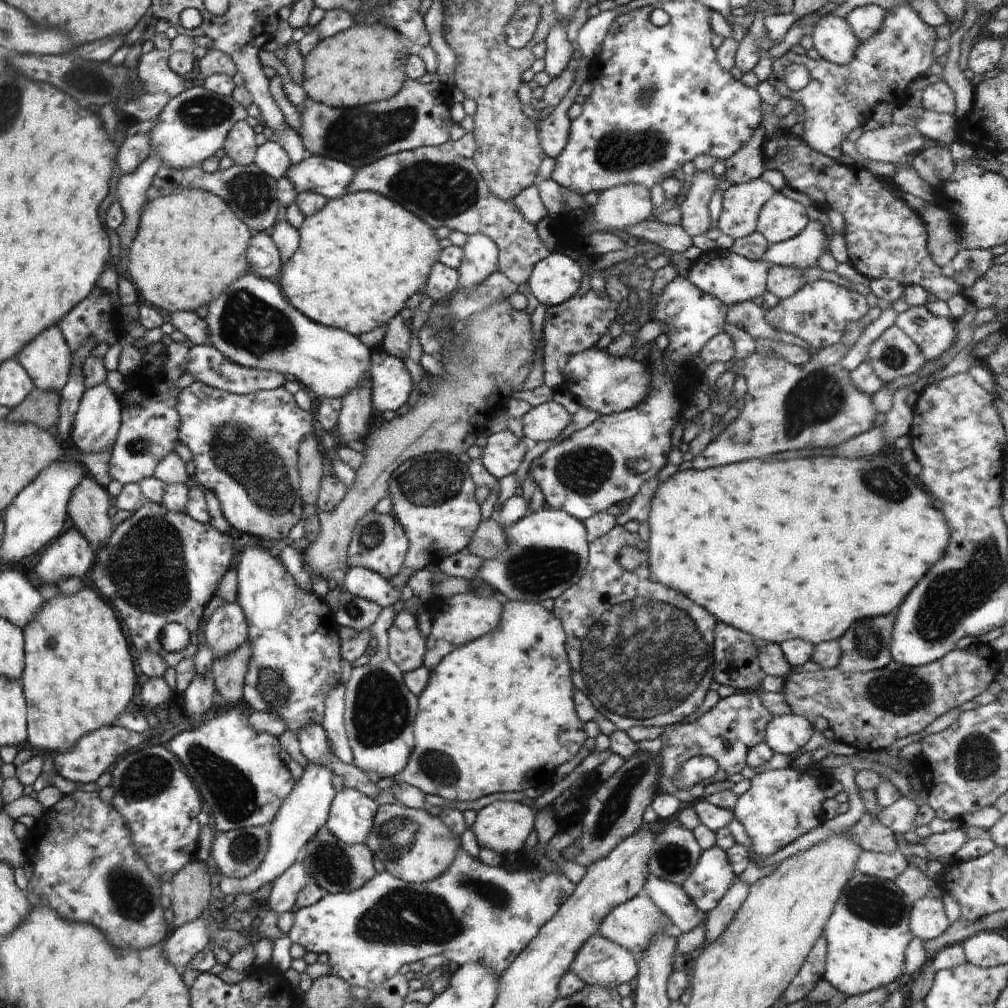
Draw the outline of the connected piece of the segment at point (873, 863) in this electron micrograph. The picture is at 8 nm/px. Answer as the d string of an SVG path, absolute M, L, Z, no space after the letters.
M900 849L891 853L873 853L863 850L855 864L855 870L865 875L894 881L908 866L909 863Z

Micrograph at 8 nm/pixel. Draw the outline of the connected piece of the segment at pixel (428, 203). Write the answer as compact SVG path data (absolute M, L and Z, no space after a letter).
M467 132L457 141L448 141L440 146L421 146L411 151L397 152L386 155L376 162L355 169L351 184L346 187L346 193L366 191L390 197L401 204L417 217L420 217L433 229L448 226L453 231L467 235L480 233L491 238L499 250L498 270L502 271L514 284L522 284L531 277L534 265L546 258L551 251L542 243L536 228L532 226L518 210L513 199L502 200L494 196L481 177L473 159L477 142L471 132Z

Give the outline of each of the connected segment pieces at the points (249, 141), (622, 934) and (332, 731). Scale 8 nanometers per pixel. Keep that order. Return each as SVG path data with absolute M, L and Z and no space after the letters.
M238 121L227 134L223 144L226 154L234 160L236 165L249 165L254 162L258 146L254 137L258 129L250 126L248 121Z
M643 893L613 908L613 911L609 912L601 922L599 934L631 952L638 966L653 939L659 933L666 934L671 925L672 934L676 936L679 932L675 930L676 926L668 915L651 899L650 895Z
M340 680L325 698L323 723L333 753L347 765L354 765L353 754L345 729L345 690Z

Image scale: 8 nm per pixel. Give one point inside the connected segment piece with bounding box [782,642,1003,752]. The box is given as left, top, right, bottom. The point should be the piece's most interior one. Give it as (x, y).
(868, 711)

